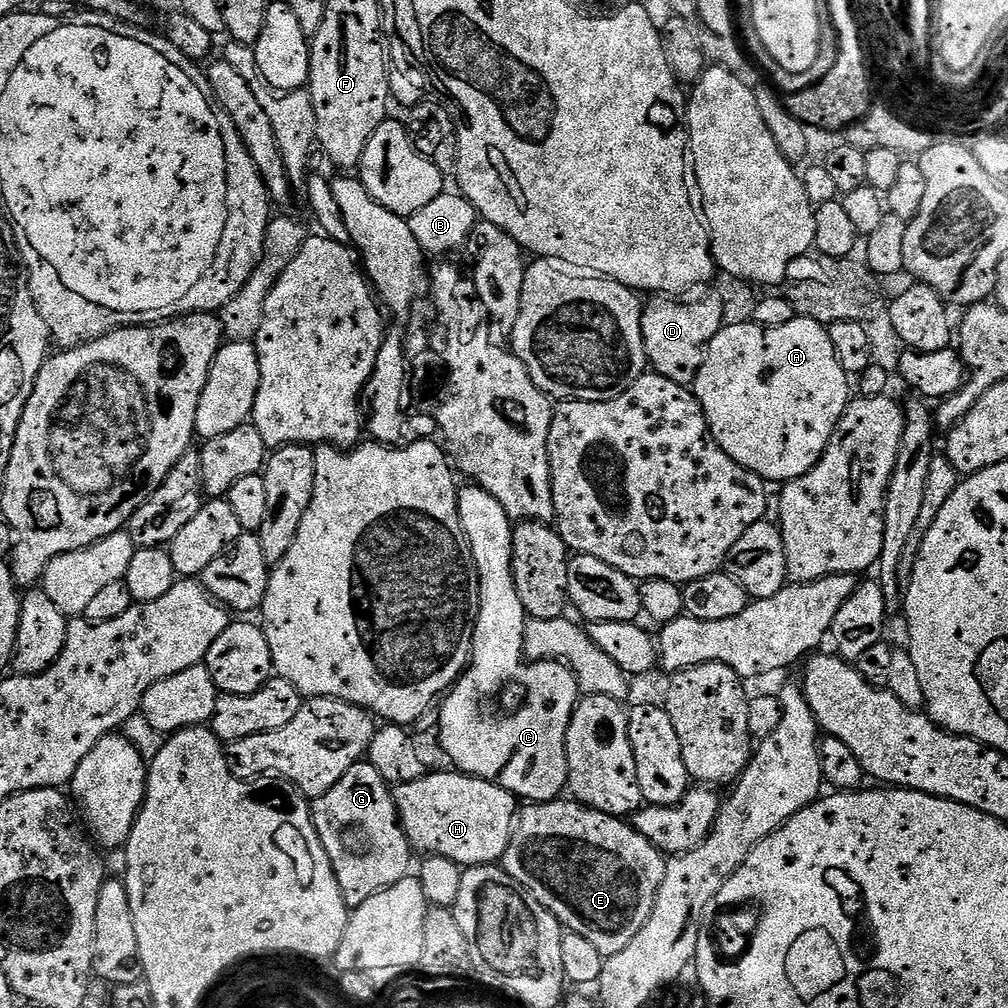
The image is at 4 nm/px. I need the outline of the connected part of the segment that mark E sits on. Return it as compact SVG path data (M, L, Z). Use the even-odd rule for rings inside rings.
M572 798L564 799L528 802L517 811L502 866L506 874L510 874L514 882L522 882L567 931L582 934L582 938L594 942L607 958L630 946L634 934L646 926L662 886L666 856L627 819L587 808Z

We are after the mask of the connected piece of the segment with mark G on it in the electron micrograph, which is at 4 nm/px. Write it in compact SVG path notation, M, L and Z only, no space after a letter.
M357 762L350 766L329 792L315 797L313 804L312 825L318 830L349 910L409 875L408 863L414 857L414 849L400 825L392 788L374 765Z

